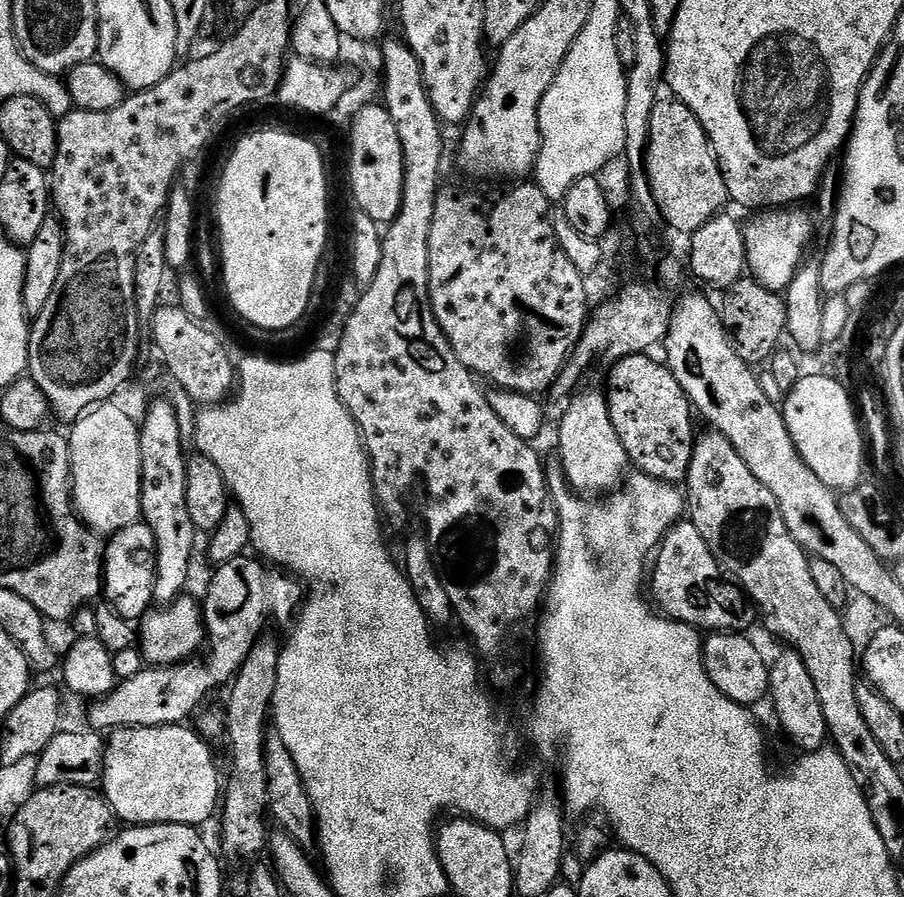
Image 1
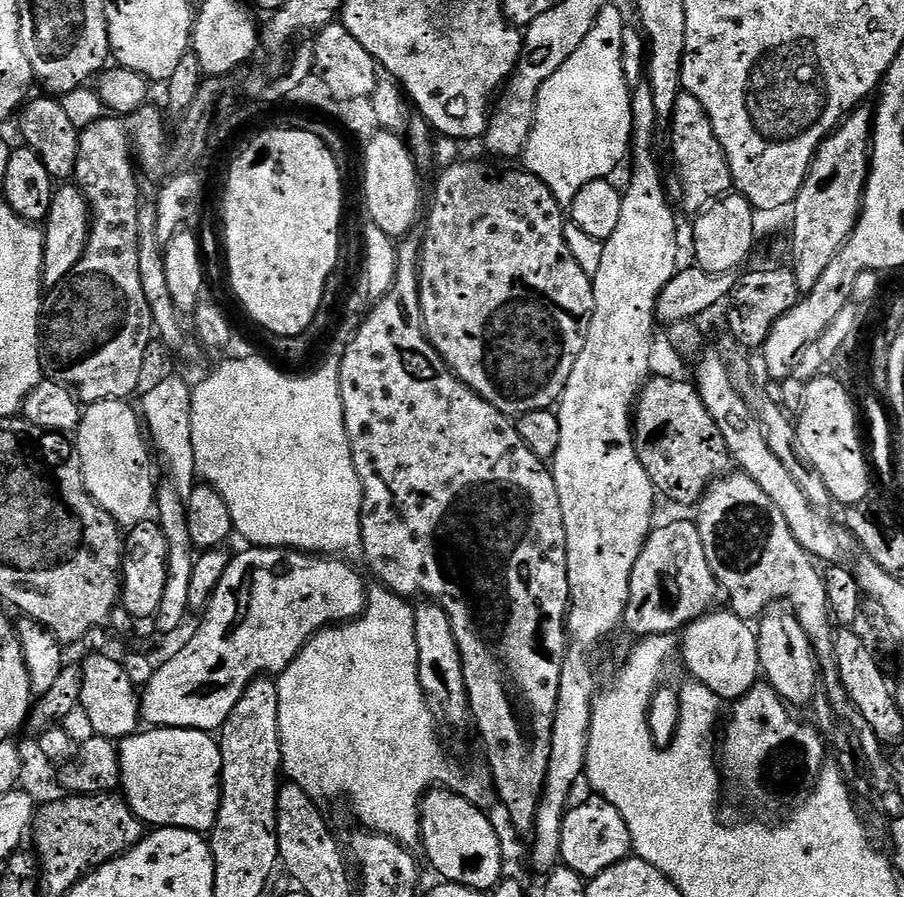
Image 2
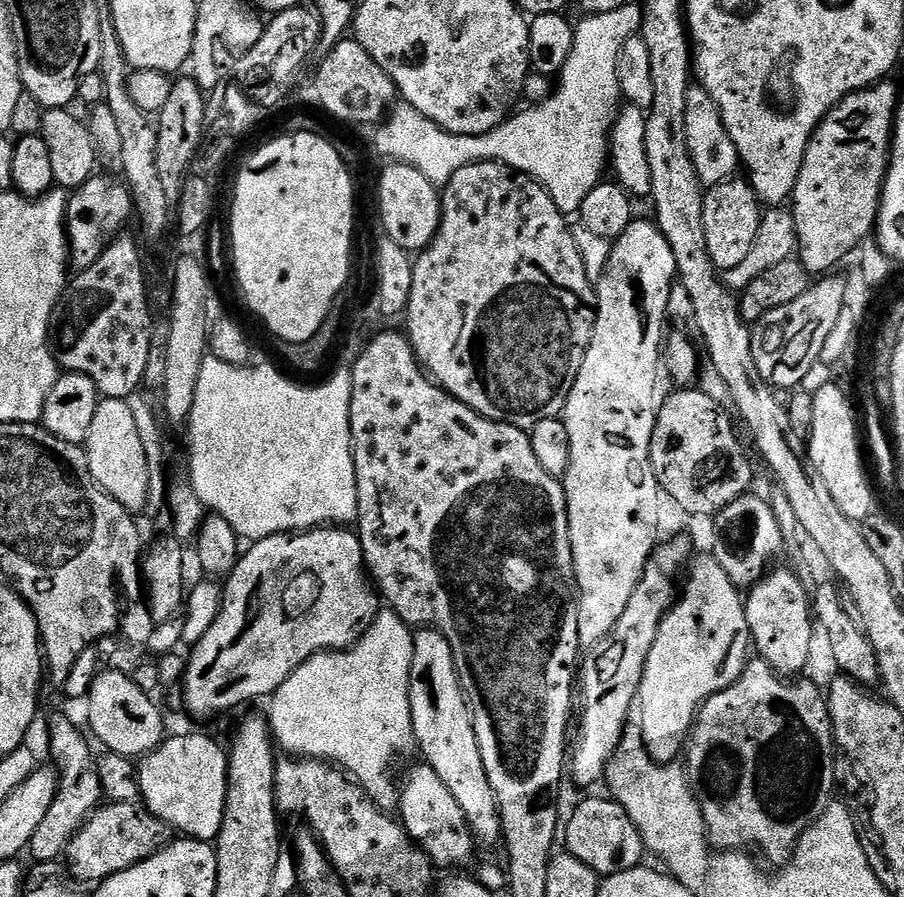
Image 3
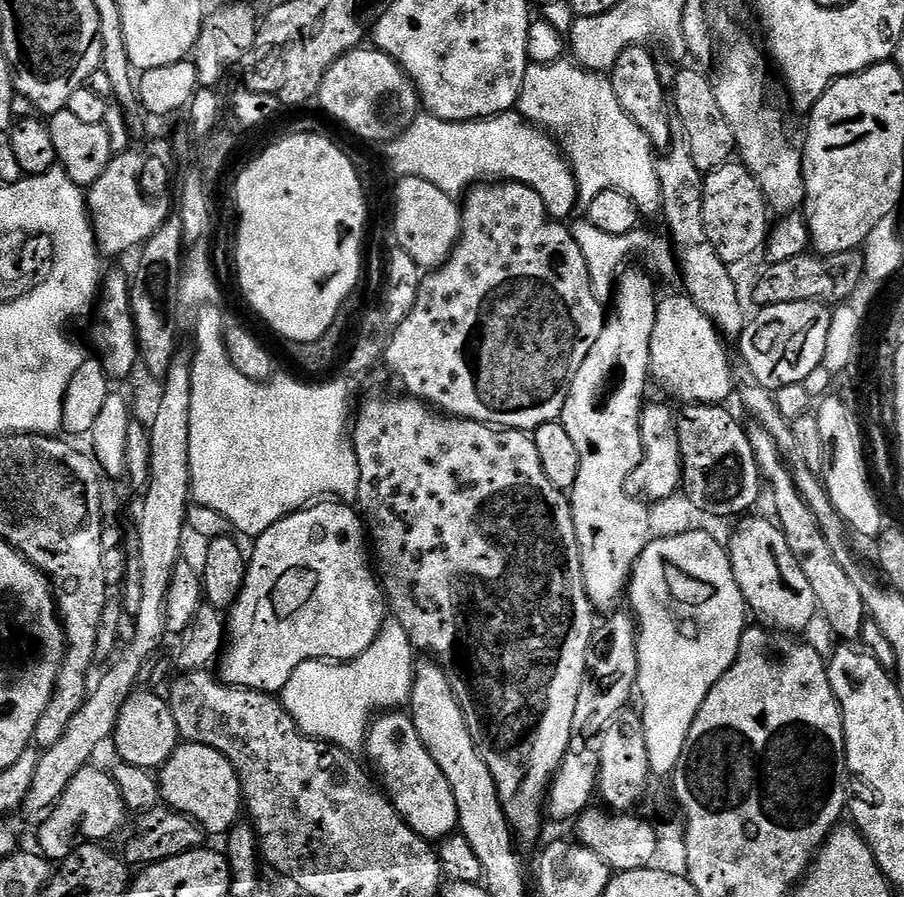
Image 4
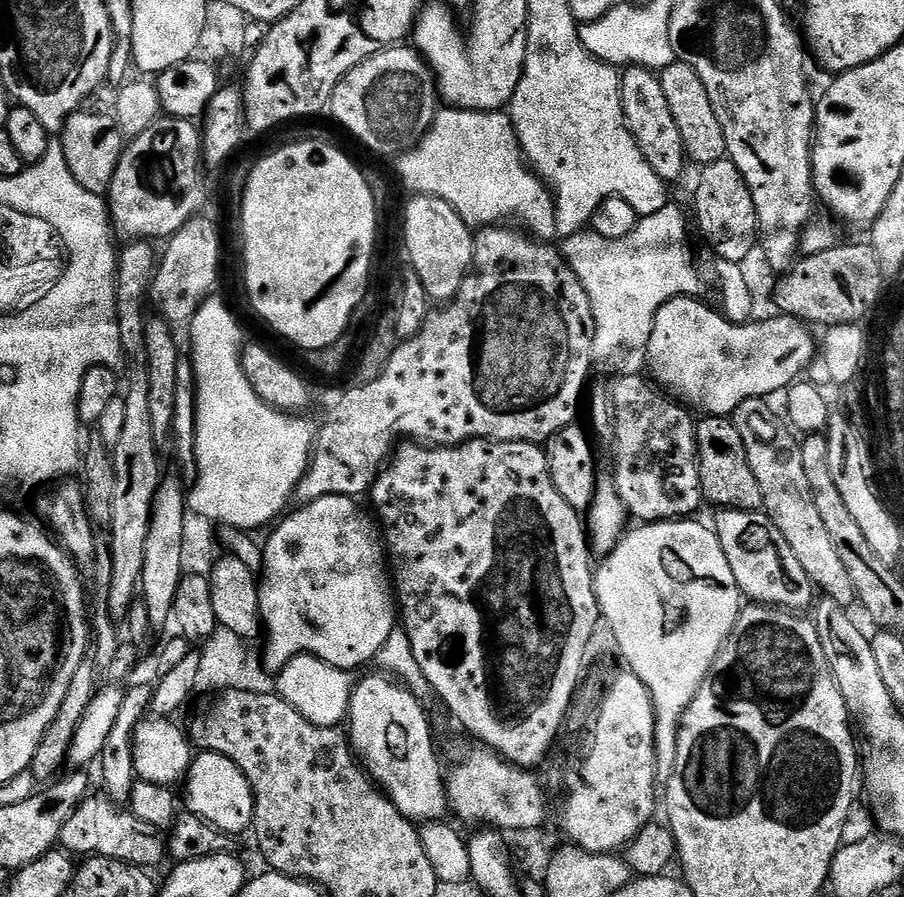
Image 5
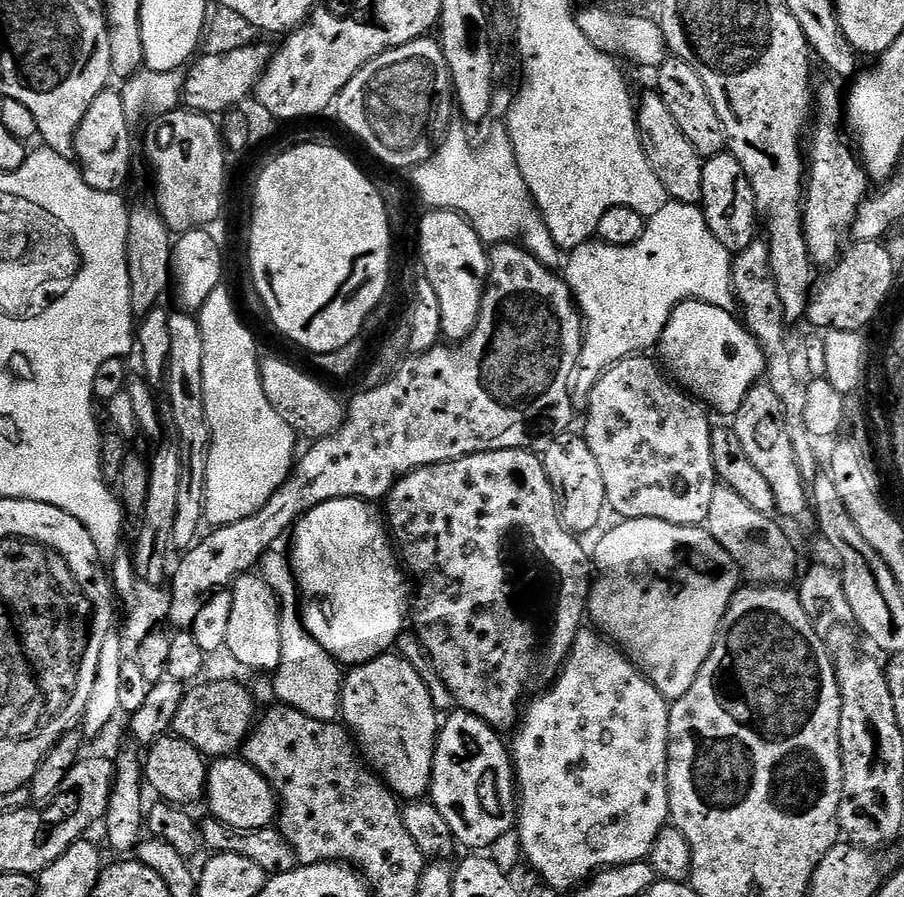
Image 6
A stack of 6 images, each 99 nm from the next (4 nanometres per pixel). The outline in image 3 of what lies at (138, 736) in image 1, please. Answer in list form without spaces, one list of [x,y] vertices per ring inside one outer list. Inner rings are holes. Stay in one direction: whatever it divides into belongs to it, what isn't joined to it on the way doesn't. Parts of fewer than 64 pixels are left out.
[[[169,735],[160,747],[139,761],[138,767],[142,802],[154,815],[185,837],[205,842],[215,841],[216,835],[222,830],[228,789],[228,758],[223,747],[220,749],[208,736]]]

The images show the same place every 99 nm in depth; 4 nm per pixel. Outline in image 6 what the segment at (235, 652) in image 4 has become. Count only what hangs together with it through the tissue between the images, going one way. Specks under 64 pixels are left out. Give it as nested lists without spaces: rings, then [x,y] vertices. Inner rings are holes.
[[[367,500],[322,502],[305,512],[296,521],[291,533],[292,572],[296,575],[297,586],[308,596],[324,596],[324,604],[308,604],[302,608],[304,629],[311,634],[314,642],[318,642],[318,646],[322,646],[322,650],[326,650],[344,666],[365,664],[391,653],[406,628],[406,576],[398,563],[389,529],[381,517],[380,520],[376,517],[372,508],[375,507]]]

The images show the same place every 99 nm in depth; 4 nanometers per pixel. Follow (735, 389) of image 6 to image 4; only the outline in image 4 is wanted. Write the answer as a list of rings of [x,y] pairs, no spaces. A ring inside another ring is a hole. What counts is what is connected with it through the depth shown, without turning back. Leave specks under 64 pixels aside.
[[[686,294],[680,296],[672,296],[669,300],[661,299],[656,310],[656,321],[654,322],[654,334],[650,338],[650,376],[653,381],[656,380],[673,396],[676,400],[681,400],[681,405],[695,406],[697,404],[720,404],[732,392],[732,364],[728,361],[728,352],[724,349],[725,341],[719,332],[712,325],[712,320],[706,318],[706,314],[702,314],[702,310],[698,310],[698,306],[694,306],[694,302]],[[811,300],[760,308],[757,313],[749,319],[738,341],[744,364],[752,371],[751,379],[769,390],[803,384],[822,365],[833,309],[819,300]]]

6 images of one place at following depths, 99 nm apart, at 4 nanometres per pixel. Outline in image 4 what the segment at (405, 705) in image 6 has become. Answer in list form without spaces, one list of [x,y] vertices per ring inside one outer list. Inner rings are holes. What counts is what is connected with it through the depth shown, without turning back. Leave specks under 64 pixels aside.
[[[400,710],[377,715],[368,729],[367,752],[373,766],[380,771],[379,779],[388,799],[396,805],[401,818],[423,840],[439,842],[457,831],[460,819],[458,806],[454,802],[454,790],[450,790],[446,774],[438,770],[438,762],[430,758],[430,750],[422,746],[422,738],[418,738],[411,715]]]

